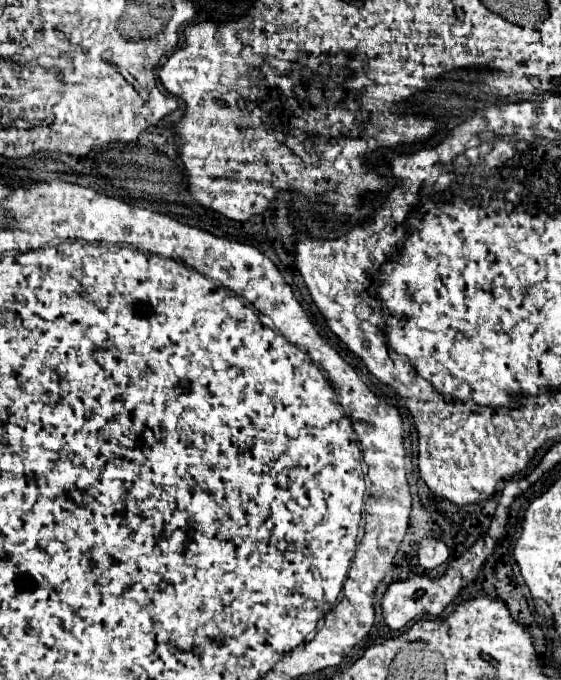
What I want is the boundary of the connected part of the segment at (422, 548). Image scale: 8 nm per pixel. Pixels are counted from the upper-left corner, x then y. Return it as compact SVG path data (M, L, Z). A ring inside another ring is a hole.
M423 538L419 544L419 550L417 550L417 558L423 568L431 570L431 568L437 568L449 560L449 548L443 540Z

